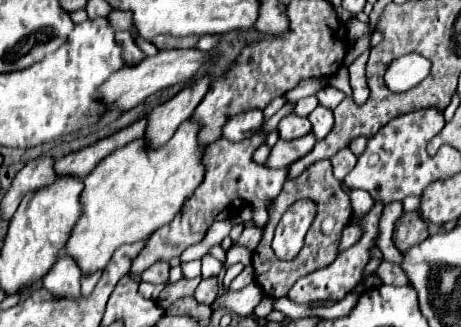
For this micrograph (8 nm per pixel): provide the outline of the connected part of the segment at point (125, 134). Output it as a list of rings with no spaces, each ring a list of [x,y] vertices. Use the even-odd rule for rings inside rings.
[[[141,118],[141,120],[133,122],[131,126],[119,130],[119,132],[115,132],[115,134],[111,134],[111,136],[107,136],[91,146],[85,146],[77,152],[71,152],[55,162],[55,172],[85,178],[113,150],[129,144],[135,138],[141,138],[145,134],[145,128],[147,128],[147,118]]]

